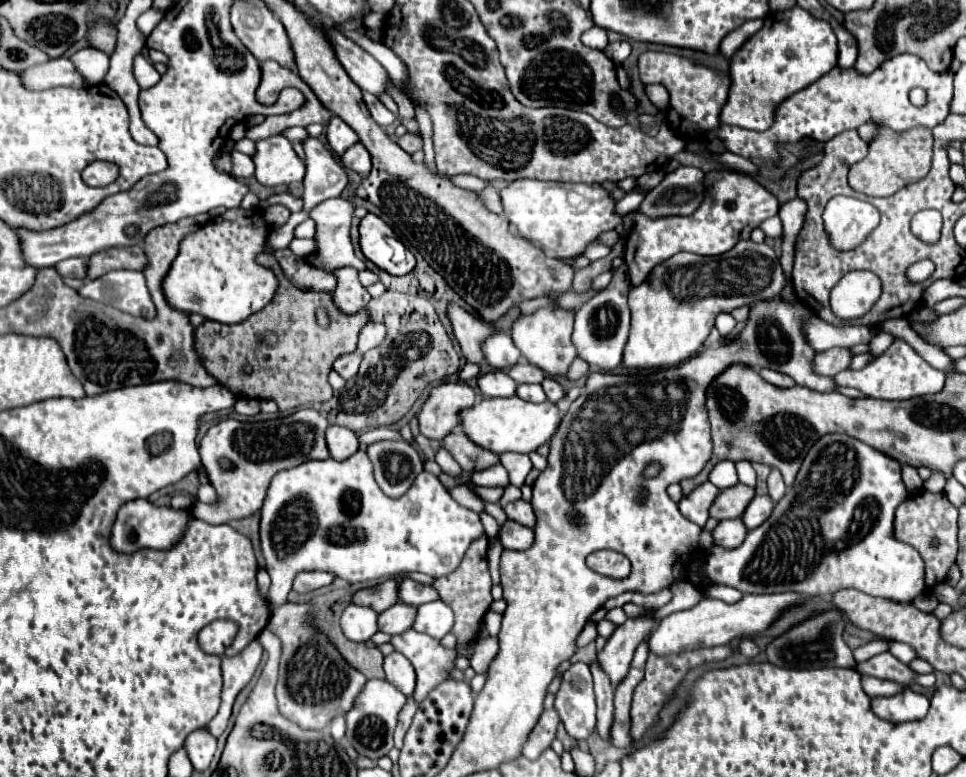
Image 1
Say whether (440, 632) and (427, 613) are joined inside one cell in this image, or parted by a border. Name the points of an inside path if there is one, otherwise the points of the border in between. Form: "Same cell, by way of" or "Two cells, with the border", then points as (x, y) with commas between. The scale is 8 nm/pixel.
Same cell, by way of (433, 624)

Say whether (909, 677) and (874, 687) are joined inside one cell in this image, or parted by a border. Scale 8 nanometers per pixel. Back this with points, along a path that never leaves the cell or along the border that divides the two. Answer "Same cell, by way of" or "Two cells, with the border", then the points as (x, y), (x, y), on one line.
Two cells, with the border (861, 675), (864, 675), (866, 673), (870, 676), (875, 676), (887, 681), (892, 681), (895, 682), (897, 685), (901, 685), (903, 689)

